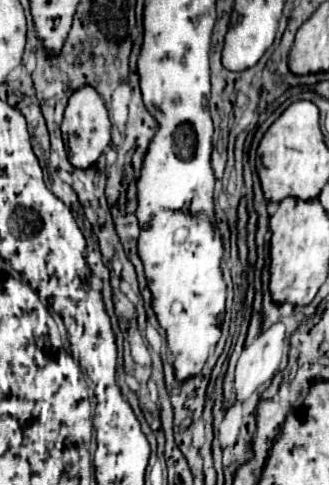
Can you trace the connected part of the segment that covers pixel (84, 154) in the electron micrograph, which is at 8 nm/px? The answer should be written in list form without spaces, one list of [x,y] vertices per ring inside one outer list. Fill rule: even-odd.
[[[83,86],[69,96],[65,116],[61,122],[61,132],[63,132],[63,142],[67,146],[69,160],[73,166],[89,168],[97,162],[97,158],[103,154],[103,150],[111,142],[111,122],[107,116],[105,102],[99,96],[99,92],[95,92],[95,88]]]

